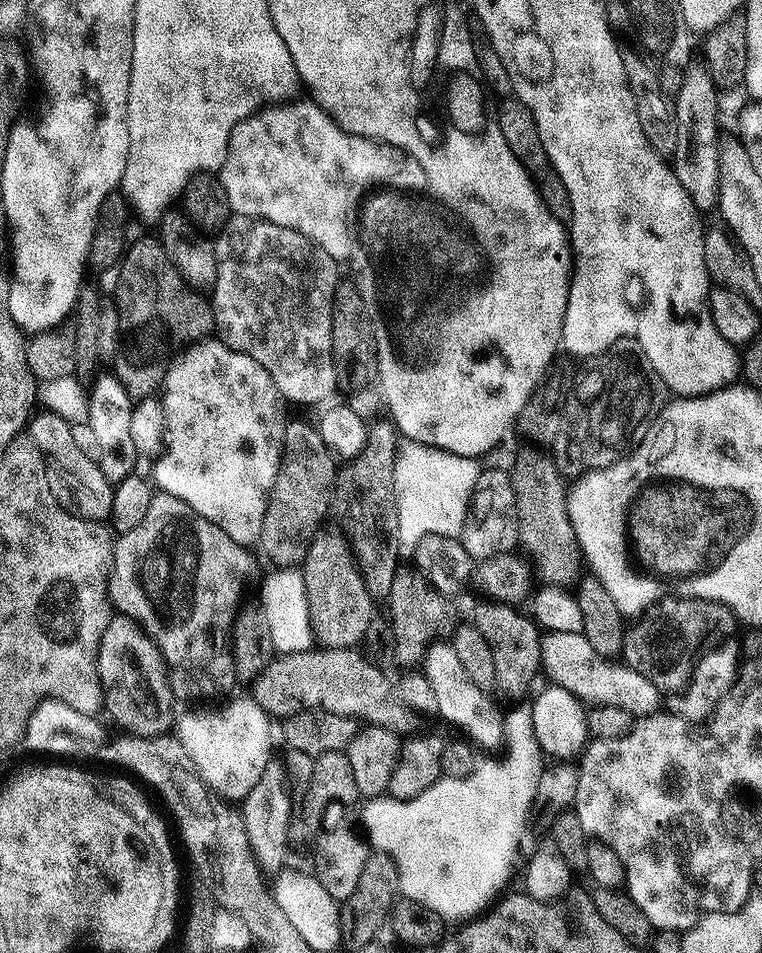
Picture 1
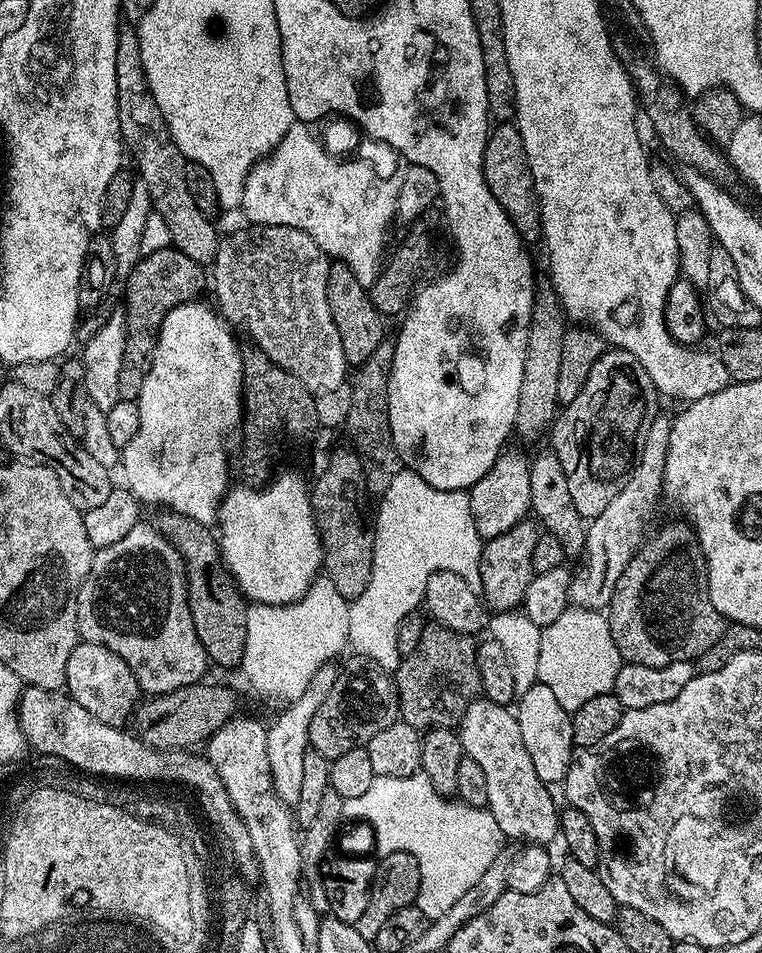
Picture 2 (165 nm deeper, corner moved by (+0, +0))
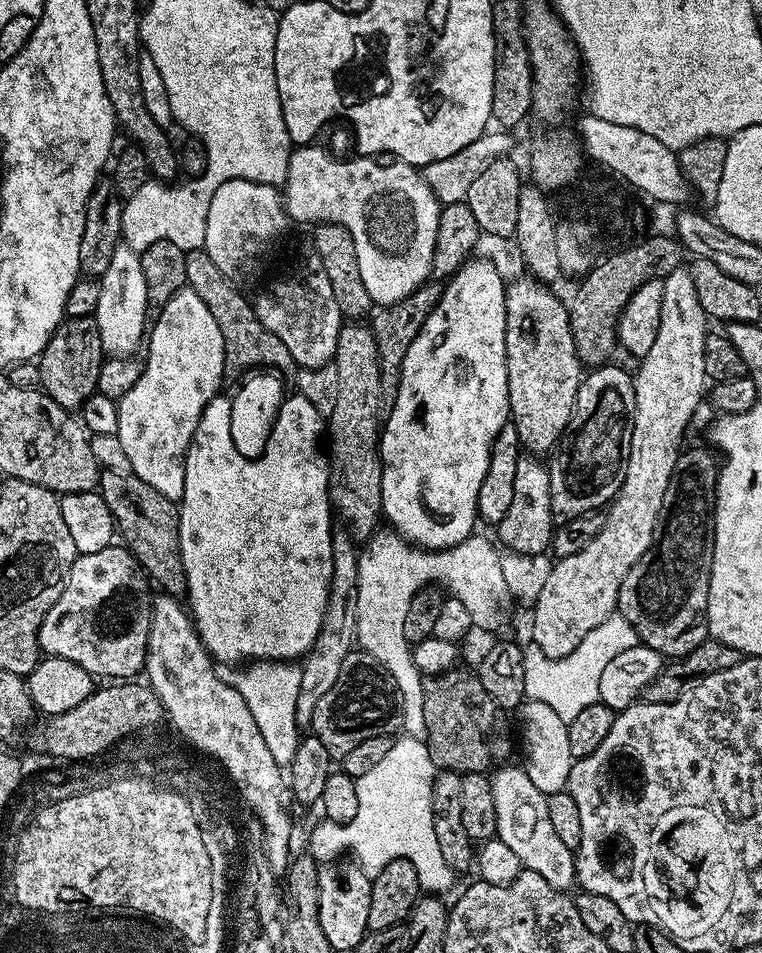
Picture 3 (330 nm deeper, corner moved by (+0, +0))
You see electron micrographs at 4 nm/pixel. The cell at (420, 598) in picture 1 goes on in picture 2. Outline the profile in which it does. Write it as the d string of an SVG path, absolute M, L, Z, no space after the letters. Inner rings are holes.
M432 622L422 630L418 646L400 661L394 673L400 699L400 720L417 730L451 728L459 725L466 706L481 695L480 675L476 665L475 635L467 636Z

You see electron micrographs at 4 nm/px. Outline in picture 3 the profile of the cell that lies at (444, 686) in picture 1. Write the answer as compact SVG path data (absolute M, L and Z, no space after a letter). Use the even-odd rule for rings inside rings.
M512 762L497 767L490 779L494 790L494 810L498 813L498 839L506 842L514 854L518 854L521 865L527 871L542 874L542 878L546 878L552 888L571 889L576 884L574 852L560 841L558 834L554 834L554 825L546 810L547 795L530 782L523 767L515 768Z

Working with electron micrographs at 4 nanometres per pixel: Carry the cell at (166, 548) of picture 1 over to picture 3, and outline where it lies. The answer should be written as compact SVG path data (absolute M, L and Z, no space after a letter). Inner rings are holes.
M123 546L98 550L98 554L77 555L74 566L70 566L70 574L58 602L54 602L54 606L50 606L50 614L42 618L41 653L78 662L78 666L82 666L82 670L86 670L94 678L112 676L108 678L124 682L139 677L144 671L152 617L152 600L148 596L148 588L150 589L149 581L140 565Z

